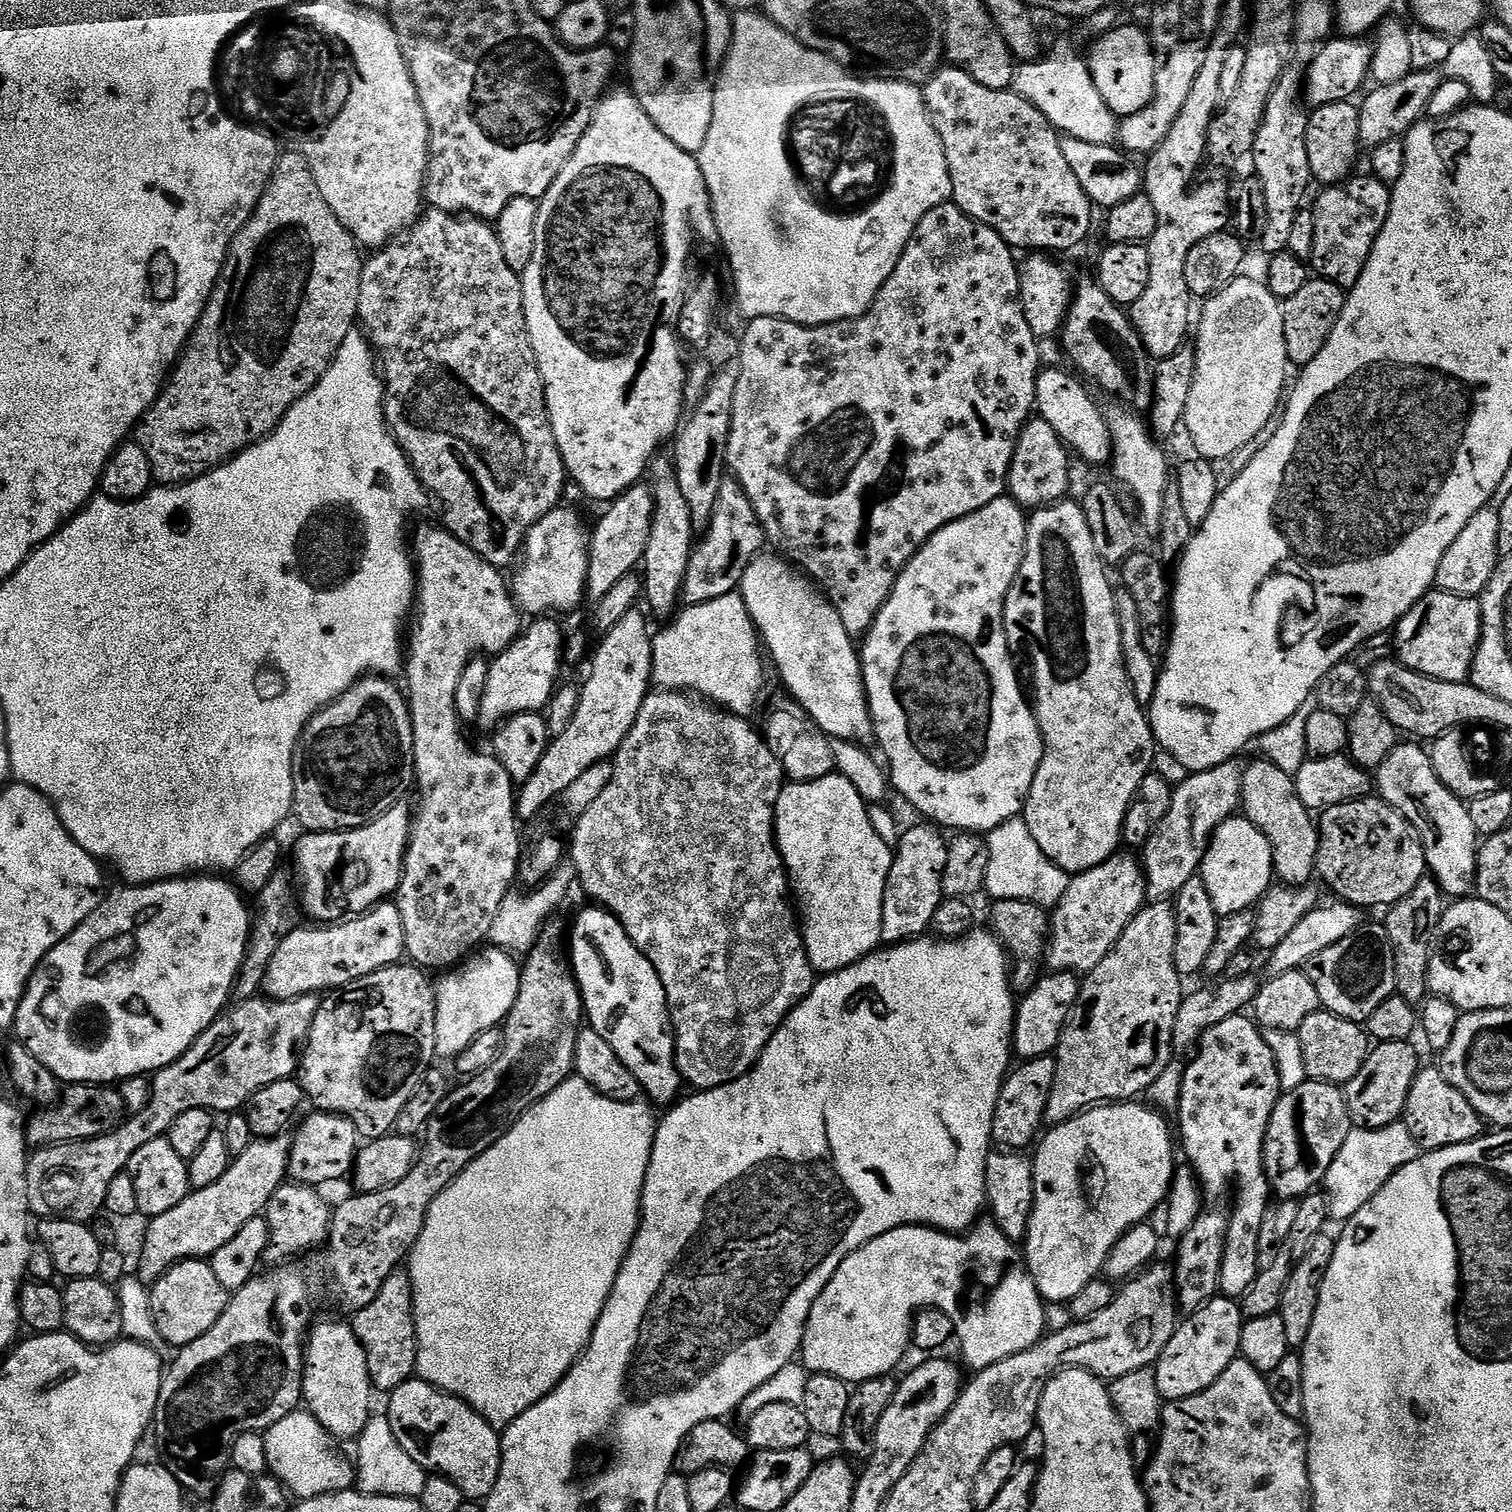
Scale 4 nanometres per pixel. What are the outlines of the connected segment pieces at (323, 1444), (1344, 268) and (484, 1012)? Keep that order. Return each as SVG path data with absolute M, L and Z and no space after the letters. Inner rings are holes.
M297 1410L286 1414L282 1422L274 1422L263 1433L266 1442L268 1472L276 1475L283 1487L296 1495L297 1501L318 1498L335 1492L345 1492L357 1481L357 1469L353 1461L344 1457L341 1441L329 1434L307 1410Z
M1356 174L1341 183L1325 187L1321 192L1324 193L1317 198L1316 205L1311 205L1310 208L1314 218L1314 244L1310 257L1310 268L1319 279L1329 280L1337 284L1339 288L1350 290L1358 282L1358 278L1370 258L1374 242L1386 222L1392 201L1392 189L1371 174L1365 174L1365 176Z
M488 946L467 957L445 975L448 977L441 984L435 985L437 1057L461 1056L478 1034L503 1025L508 1019L520 985L521 965L512 960L515 959L504 949Z

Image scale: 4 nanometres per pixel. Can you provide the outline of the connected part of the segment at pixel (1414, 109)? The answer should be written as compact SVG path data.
M1427 68L1421 72L1413 71L1406 78L1402 78L1402 82L1390 82L1389 84L1381 84L1373 87L1373 92L1365 98L1364 101L1359 101L1358 107L1360 110L1360 143L1365 149L1371 150L1382 146L1382 142L1390 142L1407 136L1415 124L1425 115L1424 112L1428 108L1428 103L1436 96L1436 91L1440 88L1440 80L1442 76L1437 69Z

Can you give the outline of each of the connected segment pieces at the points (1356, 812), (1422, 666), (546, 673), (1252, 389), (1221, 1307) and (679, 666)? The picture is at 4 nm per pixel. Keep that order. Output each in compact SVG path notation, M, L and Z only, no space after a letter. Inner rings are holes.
M1369 794L1362 800L1351 800L1345 804L1339 804L1333 808L1323 809L1318 816L1318 827L1320 829L1320 841L1318 842L1318 854L1316 855L1316 876L1324 879L1323 887L1333 892L1333 897L1339 898L1345 904L1354 904L1361 910L1367 908L1380 908L1397 904L1402 898L1406 898L1406 894L1410 894L1410 890L1414 890L1414 886L1418 886L1418 882L1425 876L1428 863L1424 857L1424 843L1418 834L1418 830L1413 824L1407 820L1398 810L1391 808L1387 802L1377 798L1375 795Z
M1430 590L1396 624L1396 652L1400 663L1423 676L1446 682L1465 683L1470 676L1467 659L1460 660L1464 640L1475 641L1480 634L1480 621L1474 618L1474 608L1452 592Z
M540 618L532 625L525 627L520 635L516 637L513 644L500 653L489 663L488 681L486 682L486 694L482 694L482 706L480 715L486 721L496 720L503 722L509 716L516 716L520 712L538 712L543 713L547 709L557 687L556 675L562 667L562 649L565 641L565 633L560 632L558 625L552 621L552 618Z
M1247 274L1231 280L1222 290L1207 297L1203 304L1204 309L1201 312L1199 309L1198 312L1200 325L1197 328L1195 325L1194 328L1196 361L1192 370L1190 394L1184 403L1182 428L1183 431L1188 431L1188 436L1196 447L1195 455L1199 459L1219 462L1242 451L1268 423L1273 423L1281 407L1282 397L1285 395L1284 379L1288 376L1287 370L1289 371L1282 326L1284 310L1281 301L1270 294L1267 283L1260 281L1259 284Z
M1217 1295L1216 1299L1195 1309L1189 1316L1192 1316L1189 1320L1179 1321L1175 1334L1170 1342L1166 1342L1166 1350L1162 1350L1154 1365L1158 1390L1165 1401L1205 1392L1240 1356L1242 1326L1246 1317L1235 1299Z
M734 591L722 598L714 598L705 604L694 604L683 610L684 613L681 611L675 617L676 624L670 625L665 632L652 636L653 685L664 690L687 690L707 698L721 709L745 718L751 717L751 712L760 700L760 691L764 688L764 664L760 661L762 644L758 639L756 626L746 610L746 602L739 591Z

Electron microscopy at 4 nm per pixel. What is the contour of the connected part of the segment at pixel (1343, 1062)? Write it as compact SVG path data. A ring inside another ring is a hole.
M1327 1010L1310 1014L1310 1018L1302 1022L1298 1035L1302 1046L1302 1062L1306 1062L1309 1080L1337 1086L1349 1084L1358 1070L1362 1070L1370 1051L1370 1037L1357 1021L1336 1016Z

